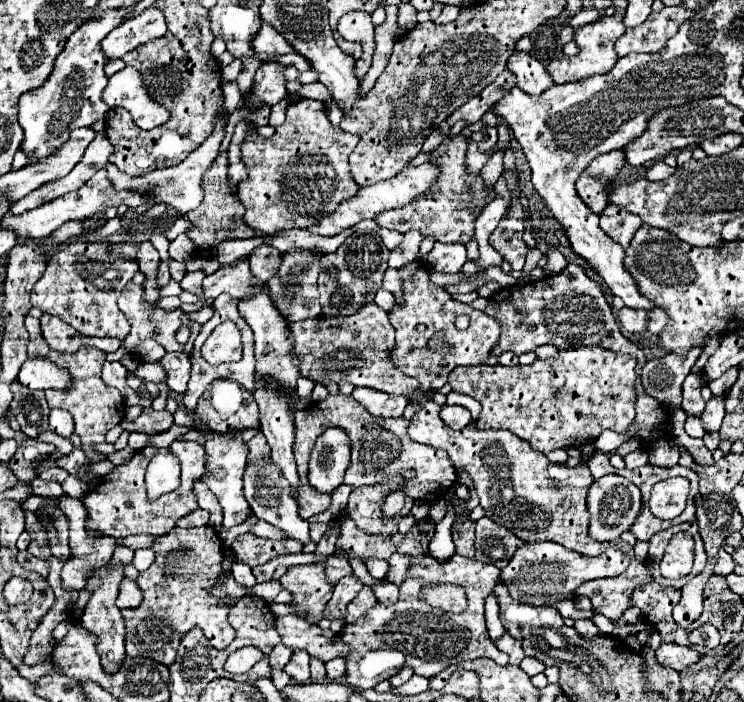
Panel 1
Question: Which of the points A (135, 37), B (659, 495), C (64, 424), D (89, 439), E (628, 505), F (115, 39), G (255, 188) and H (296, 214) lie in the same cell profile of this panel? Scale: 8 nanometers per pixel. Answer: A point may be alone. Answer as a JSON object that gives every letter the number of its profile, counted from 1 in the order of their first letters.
{"A":1,"B":2,"C":3,"D":4,"E":5,"F":1,"G":6,"H":6}

